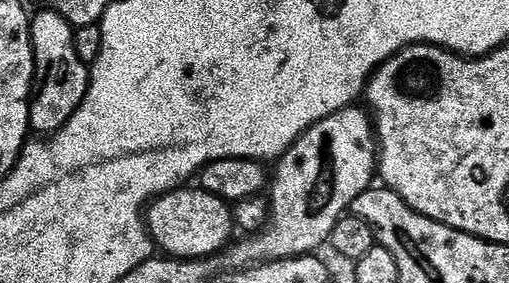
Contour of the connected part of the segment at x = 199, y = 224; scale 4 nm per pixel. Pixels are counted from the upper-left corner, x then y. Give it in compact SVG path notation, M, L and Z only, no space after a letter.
M181 187L155 198L146 209L146 229L152 234L155 248L172 259L207 259L215 257L233 240L234 226L229 202L218 195L210 195L199 187Z

